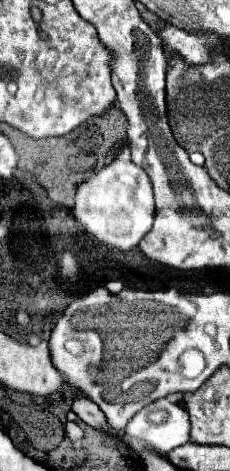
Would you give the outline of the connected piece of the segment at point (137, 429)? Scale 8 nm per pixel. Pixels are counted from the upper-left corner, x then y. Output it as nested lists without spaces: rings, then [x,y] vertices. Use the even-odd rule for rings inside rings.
[[[159,398],[135,414],[125,432],[153,444],[161,452],[169,452],[191,440],[191,422],[183,406],[173,404],[167,398]]]

